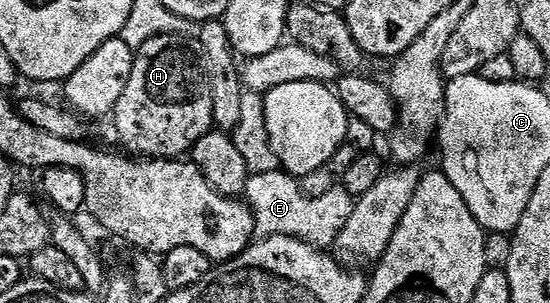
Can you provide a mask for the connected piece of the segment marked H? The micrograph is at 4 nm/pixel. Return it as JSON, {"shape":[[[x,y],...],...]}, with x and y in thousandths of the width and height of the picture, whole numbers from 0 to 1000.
{"shape":[[[293,109],[269,129],[245,172],[233,287],[225,287],[225,314],[218,314],[218,340],[211,340],[204,376],[215,465],[231,492],[224,492],[231,508],[258,525],[331,525],[369,446],[391,422],[380,234],[373,228],[369,178],[360,175],[345,132],[329,109]]]}

